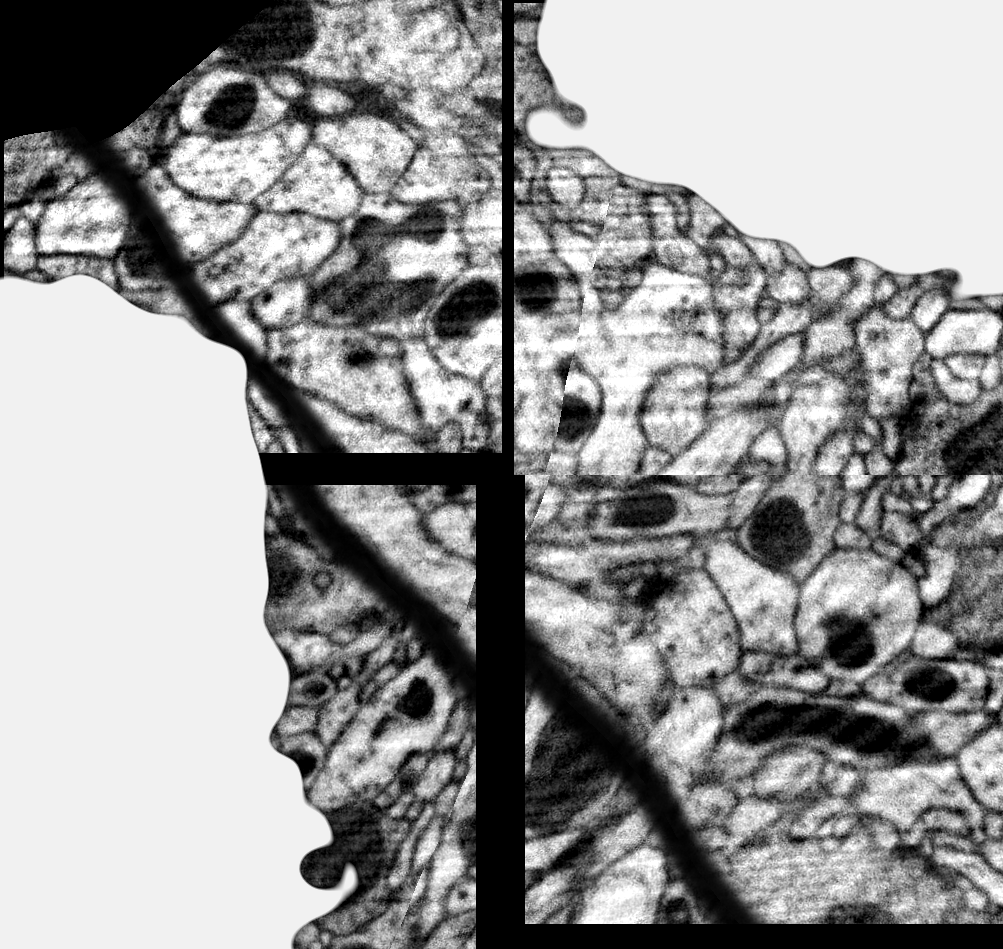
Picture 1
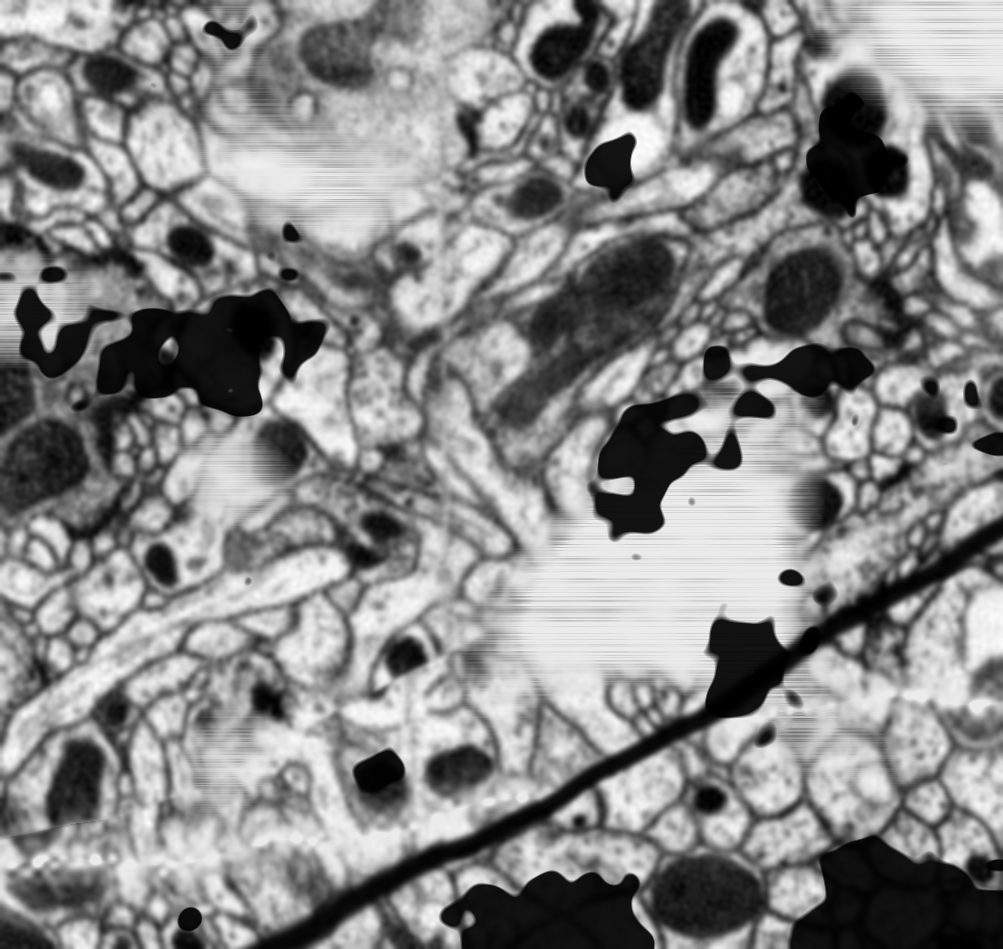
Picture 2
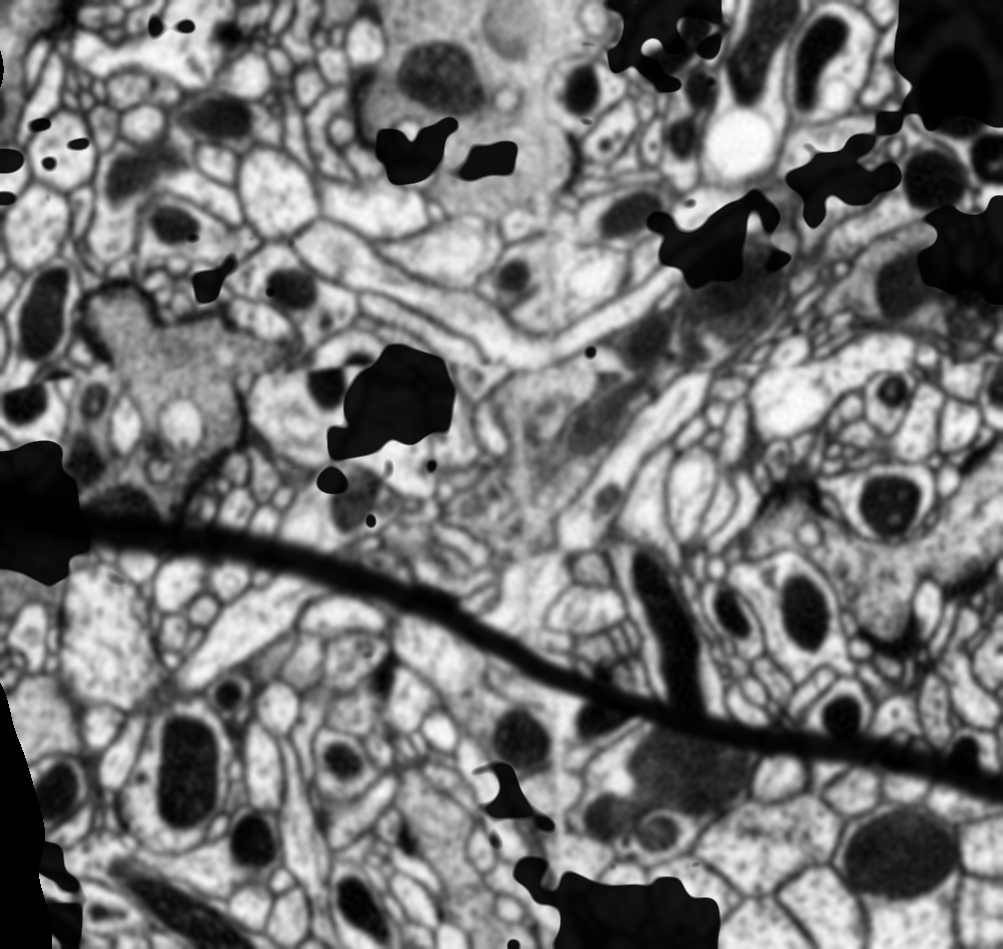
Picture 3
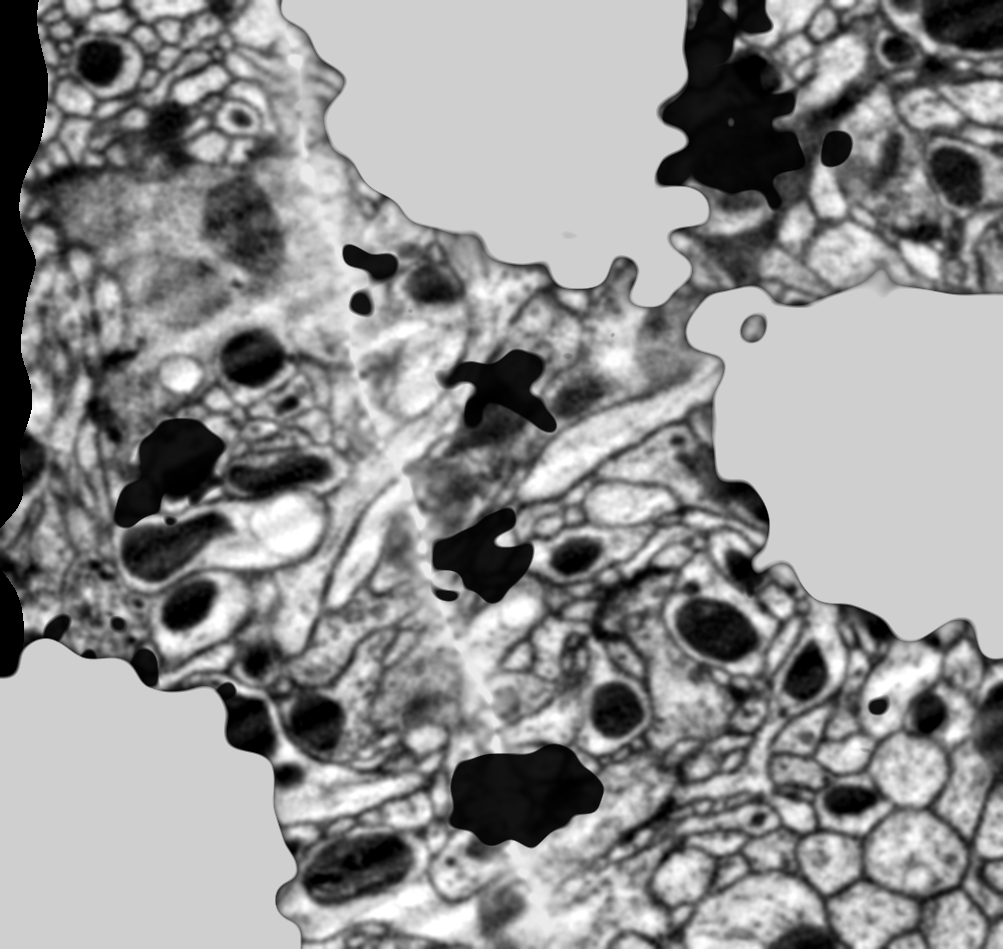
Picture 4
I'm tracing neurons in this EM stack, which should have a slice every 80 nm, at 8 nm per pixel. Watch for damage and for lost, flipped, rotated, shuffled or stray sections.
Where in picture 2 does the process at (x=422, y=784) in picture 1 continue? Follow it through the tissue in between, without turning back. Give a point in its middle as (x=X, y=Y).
(x=691, y=342)

